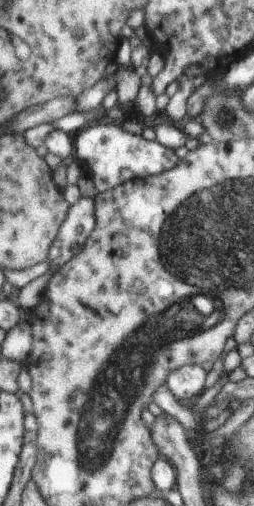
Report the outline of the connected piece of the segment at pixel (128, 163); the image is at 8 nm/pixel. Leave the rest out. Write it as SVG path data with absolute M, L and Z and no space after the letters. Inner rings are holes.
M105 120L77 134L74 140L74 154L77 162L86 162L89 166L96 195L115 186L126 185L128 181L156 176L165 170L174 169L176 164L176 156L172 154L172 149L156 140L144 140L141 135L124 132L120 126Z

